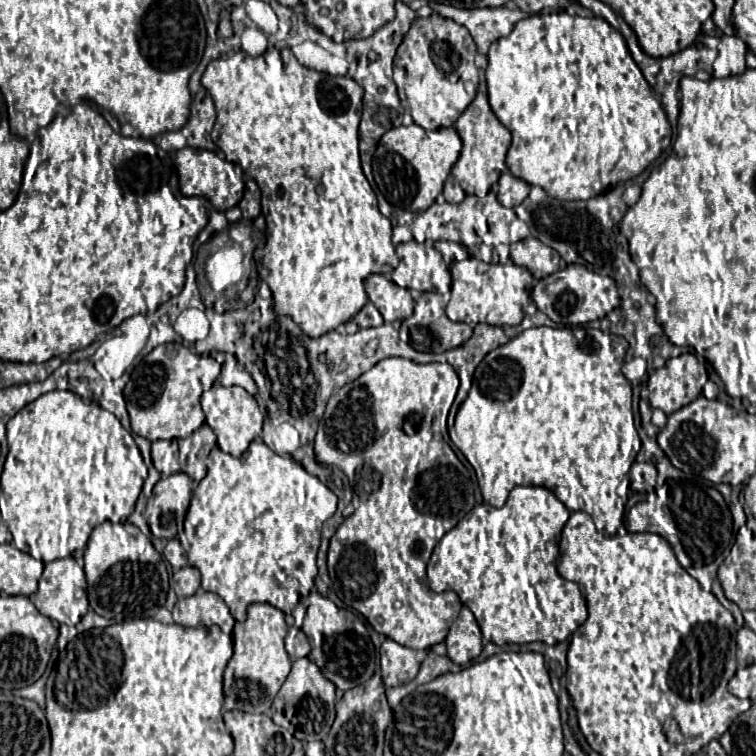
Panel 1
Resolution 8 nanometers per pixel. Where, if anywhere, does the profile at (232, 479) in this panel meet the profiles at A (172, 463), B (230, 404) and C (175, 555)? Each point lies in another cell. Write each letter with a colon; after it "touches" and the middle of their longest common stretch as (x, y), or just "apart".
A: apart
B: touches (233, 455)
C: touches (185, 552)

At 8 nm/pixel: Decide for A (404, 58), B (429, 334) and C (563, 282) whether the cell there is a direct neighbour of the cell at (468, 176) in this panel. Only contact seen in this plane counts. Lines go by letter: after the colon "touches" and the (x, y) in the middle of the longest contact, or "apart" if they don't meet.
A: touches (466, 108)
B: apart
C: apart

